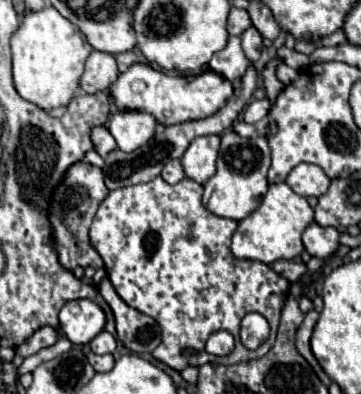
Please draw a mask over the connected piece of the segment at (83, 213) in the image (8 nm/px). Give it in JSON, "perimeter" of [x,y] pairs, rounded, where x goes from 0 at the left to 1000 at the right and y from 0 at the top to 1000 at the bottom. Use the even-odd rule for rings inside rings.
{"perimeter":[[[241,411],[202,416],[180,447],[180,462],[152,482],[147,513],[136,528],[136,553],[141,553],[141,574],[147,574],[147,599],[158,609],[152,635],[163,645],[169,670],[186,685],[202,685],[213,675],[285,680],[285,660],[274,650],[269,650],[269,660],[252,655],[252,645],[269,645],[269,640],[247,619],[247,574],[252,574],[252,558],[258,558],[274,518],[291,508],[296,492],[302,492],[302,482],[285,462],[285,437],[269,421],[241,416]],[[175,579],[186,579],[186,584],[169,589]]]}

